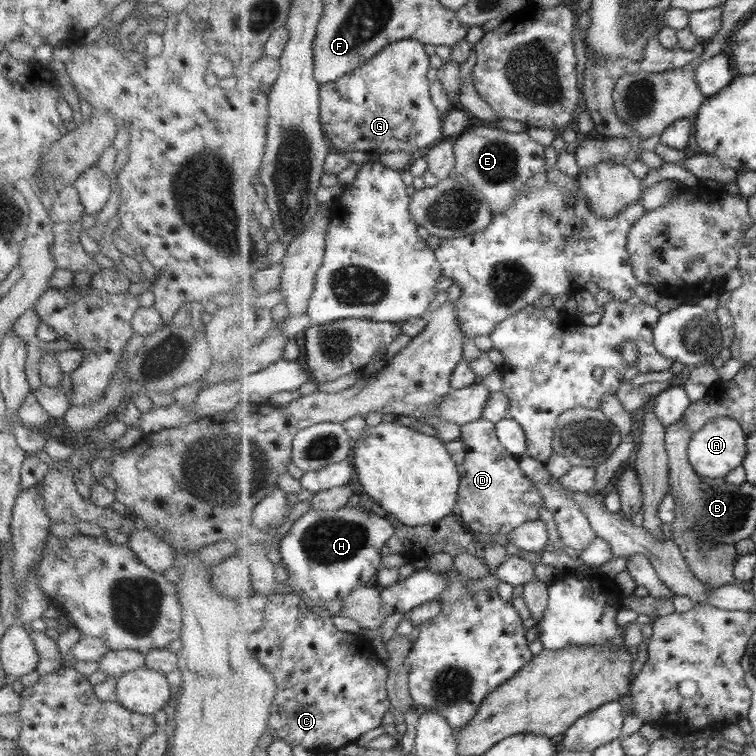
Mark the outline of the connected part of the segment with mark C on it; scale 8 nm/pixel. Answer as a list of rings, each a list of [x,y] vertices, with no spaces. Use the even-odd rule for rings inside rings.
[[[297,594],[273,595],[256,607],[256,623],[250,644],[259,662],[274,673],[278,695],[271,707],[267,741],[283,740],[319,754],[337,751],[370,730],[379,728],[385,714],[394,710],[388,696],[389,670],[378,656],[372,641],[358,633],[341,632],[331,617],[312,610]]]

